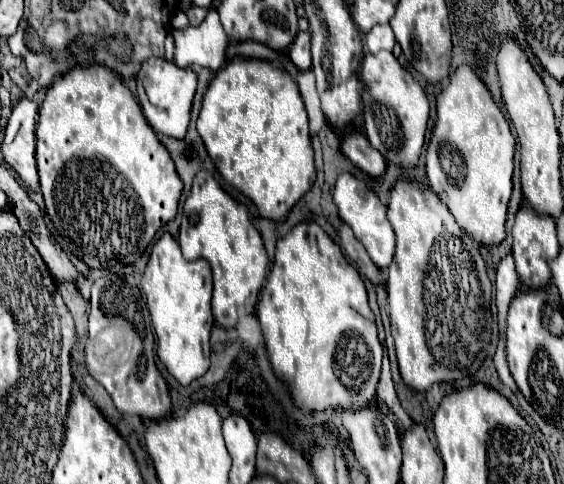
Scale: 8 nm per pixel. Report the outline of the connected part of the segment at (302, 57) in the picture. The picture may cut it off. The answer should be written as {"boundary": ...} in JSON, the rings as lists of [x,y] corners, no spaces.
{"boundary":[[[309,31],[299,32],[294,39],[294,43],[288,49],[288,57],[290,61],[300,69],[300,71],[308,71],[312,66],[311,56],[311,35]]]}

